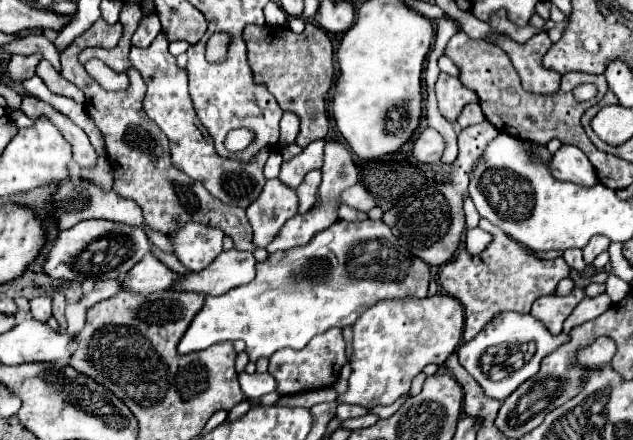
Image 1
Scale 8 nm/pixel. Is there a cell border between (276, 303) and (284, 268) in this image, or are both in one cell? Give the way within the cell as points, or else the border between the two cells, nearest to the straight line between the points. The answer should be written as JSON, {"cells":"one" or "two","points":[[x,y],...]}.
{"cells":"one","points":[[281,286]]}

